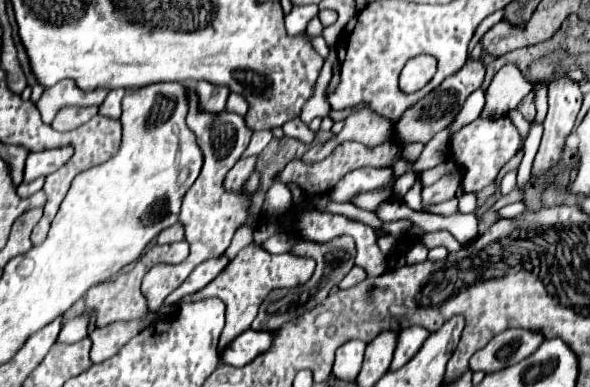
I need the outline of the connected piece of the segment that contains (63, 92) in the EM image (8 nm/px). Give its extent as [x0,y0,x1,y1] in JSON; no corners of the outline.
[37,79,107,124]

